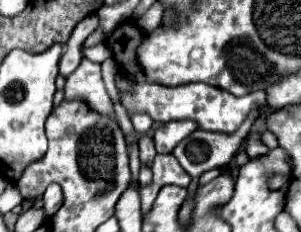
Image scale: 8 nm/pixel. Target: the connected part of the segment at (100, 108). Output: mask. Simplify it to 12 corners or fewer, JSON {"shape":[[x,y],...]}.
{"shape":[[82,58],[66,78],[64,100],[80,100],[116,122],[100,64]]}

